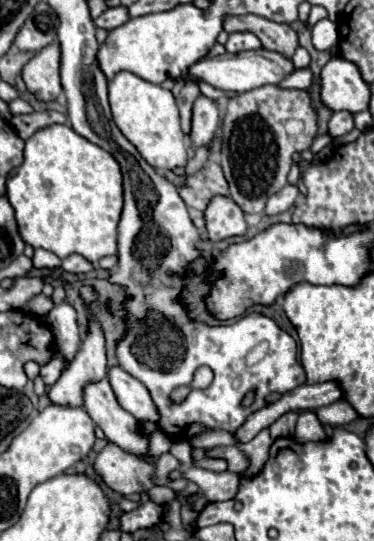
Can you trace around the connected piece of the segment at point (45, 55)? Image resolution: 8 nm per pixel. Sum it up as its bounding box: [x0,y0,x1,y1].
[22,42,60,102]

